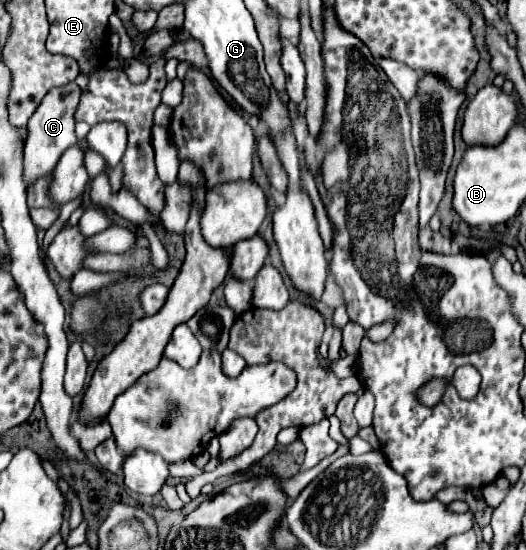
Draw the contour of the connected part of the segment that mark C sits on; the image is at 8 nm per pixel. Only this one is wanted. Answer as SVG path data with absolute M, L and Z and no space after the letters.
M68 83L62 87L54 87L48 91L48 95L42 99L38 109L28 121L28 135L24 141L24 183L26 187L32 187L38 179L48 177L54 167L58 165L62 153L74 145L78 145L76 133L74 133L74 111L76 103L82 95L82 89L76 83Z

